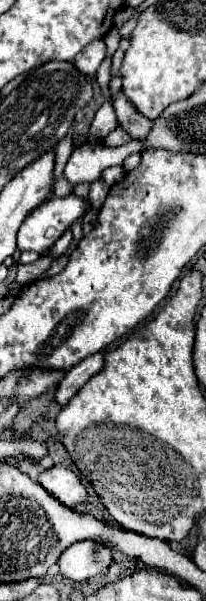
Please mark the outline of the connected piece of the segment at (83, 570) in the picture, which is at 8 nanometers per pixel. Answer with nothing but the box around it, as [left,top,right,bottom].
[57,539,113,583]

